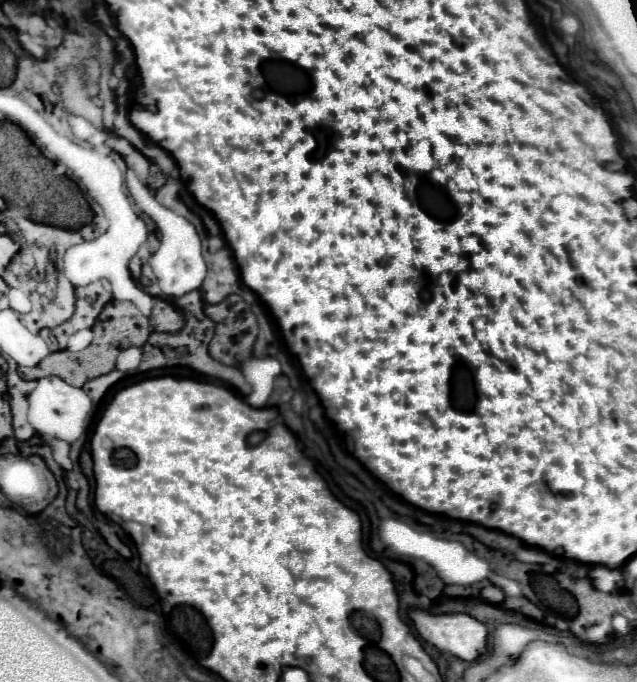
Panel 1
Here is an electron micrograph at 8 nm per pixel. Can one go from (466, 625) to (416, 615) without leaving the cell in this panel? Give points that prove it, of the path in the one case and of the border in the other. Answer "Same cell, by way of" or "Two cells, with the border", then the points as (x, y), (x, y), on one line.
Same cell, by way of (441, 627)

